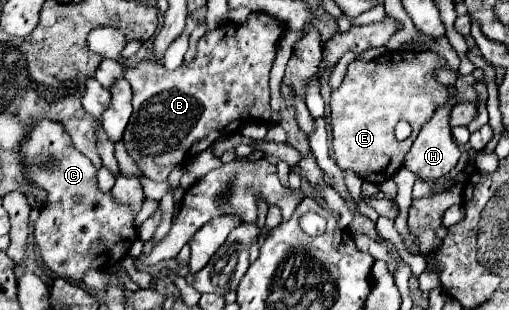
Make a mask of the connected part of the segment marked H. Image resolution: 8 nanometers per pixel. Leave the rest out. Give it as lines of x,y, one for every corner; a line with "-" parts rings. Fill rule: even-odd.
456,102
436,110
404,156
404,166
422,180
438,180
448,176
460,158
460,148
448,128
448,112
454,104

